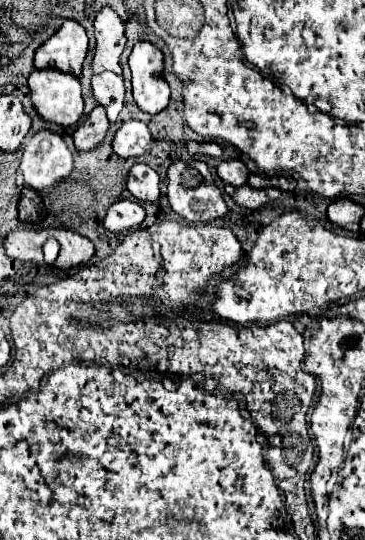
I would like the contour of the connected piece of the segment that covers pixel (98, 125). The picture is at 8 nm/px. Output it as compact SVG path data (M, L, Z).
M97 106L87 116L87 120L73 132L75 148L79 152L89 152L89 150L97 148L103 142L103 138L107 134L107 128L109 128L109 120L105 116L105 110L101 106Z

